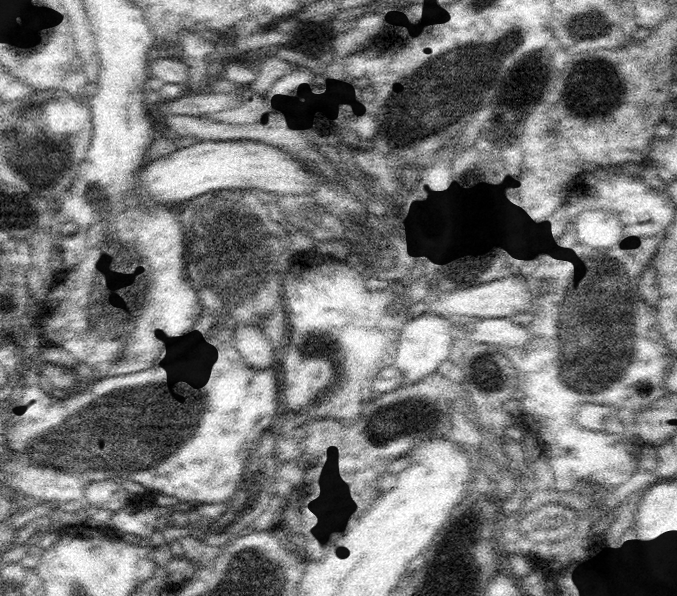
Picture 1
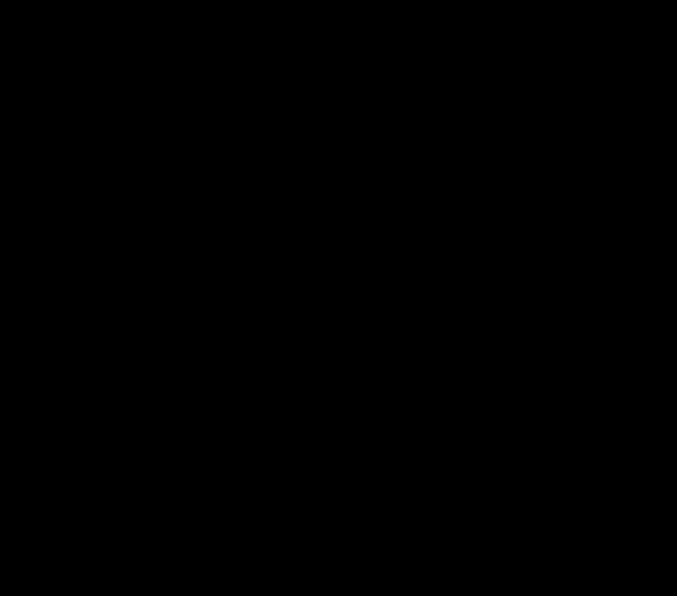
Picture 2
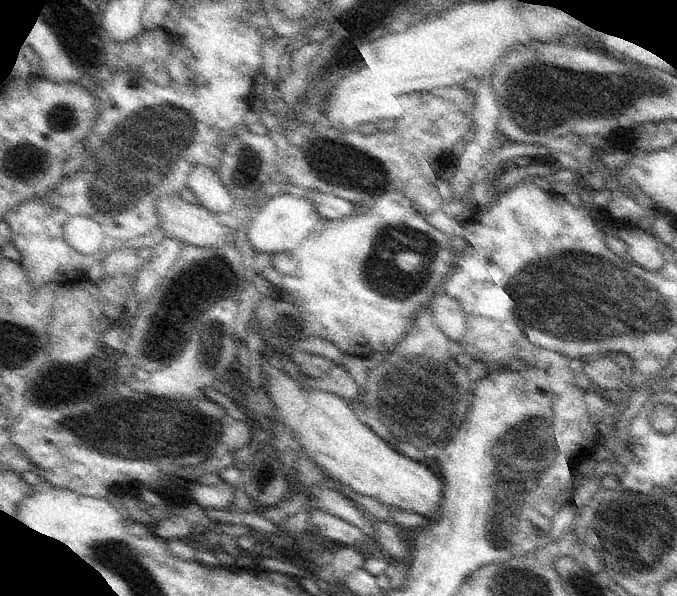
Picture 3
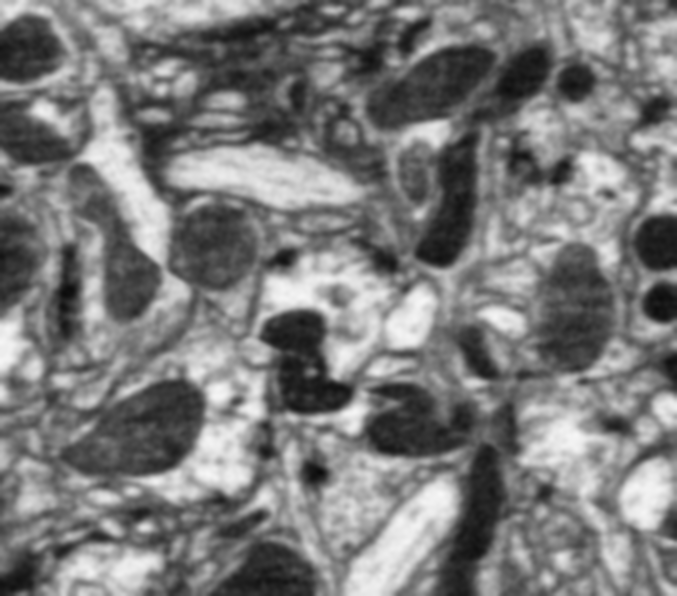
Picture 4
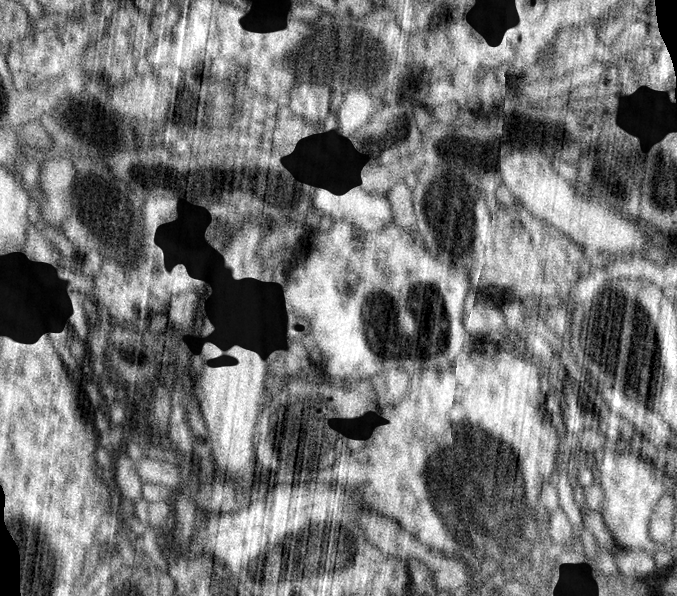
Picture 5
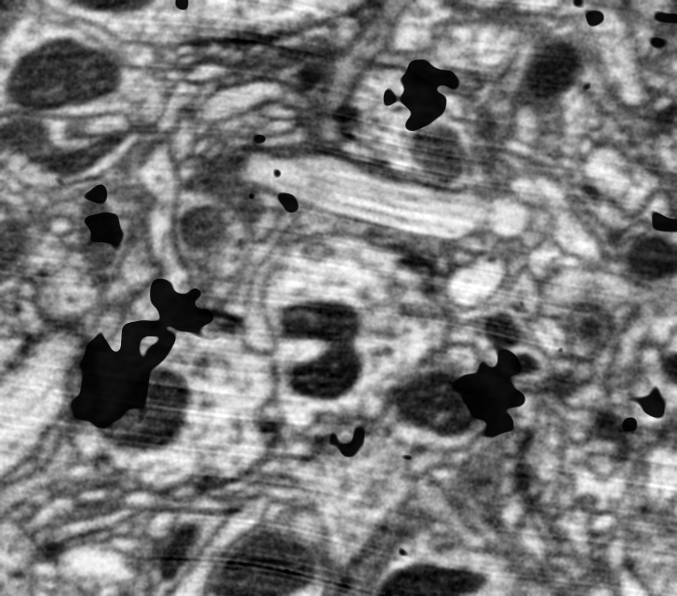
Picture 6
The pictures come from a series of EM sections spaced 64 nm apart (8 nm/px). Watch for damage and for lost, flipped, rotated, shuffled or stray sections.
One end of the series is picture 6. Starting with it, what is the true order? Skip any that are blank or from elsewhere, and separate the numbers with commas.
6, 5, 4, 3, 1

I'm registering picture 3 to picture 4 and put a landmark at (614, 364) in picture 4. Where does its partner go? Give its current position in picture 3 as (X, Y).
(139, 94)

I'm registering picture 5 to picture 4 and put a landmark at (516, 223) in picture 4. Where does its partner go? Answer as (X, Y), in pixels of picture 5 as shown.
(255, 118)

